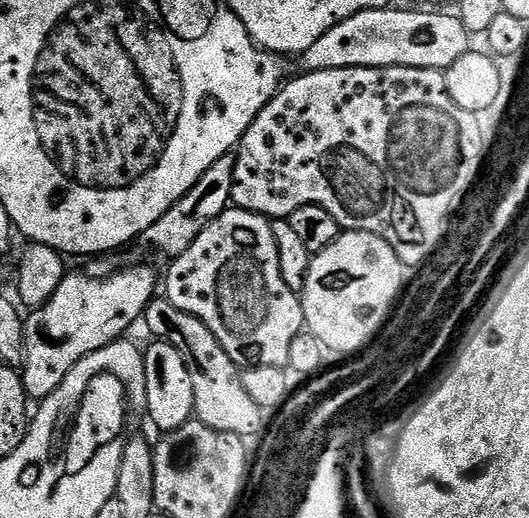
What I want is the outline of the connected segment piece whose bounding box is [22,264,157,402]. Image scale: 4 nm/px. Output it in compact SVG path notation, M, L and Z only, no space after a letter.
M144 264L138 265L137 268L124 266L113 272L111 276L105 277L85 272L69 271L65 275L62 286L58 286L58 290L54 292L54 298L50 298L50 302L44 304L42 308L35 309L25 319L22 379L24 391L33 401L39 402L45 400L50 394L54 394L54 390L58 390L58 386L62 386L66 374L70 374L72 367L78 362L82 362L82 358L121 339L127 333L124 331L139 316L141 319L147 313L148 305L157 295L156 272Z

